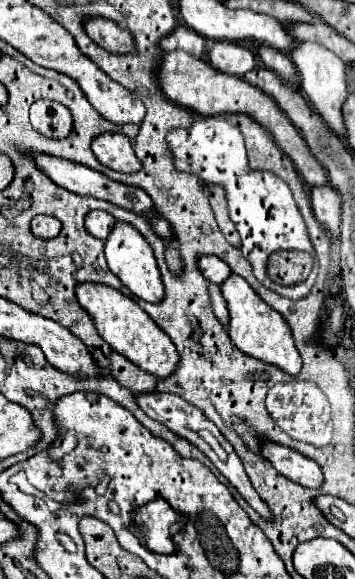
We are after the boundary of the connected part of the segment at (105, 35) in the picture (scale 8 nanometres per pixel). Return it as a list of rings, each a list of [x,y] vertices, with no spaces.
[[[87,17],[83,21],[87,35],[107,51],[113,53],[135,53],[135,41],[127,29],[117,27],[117,23],[103,17]]]

